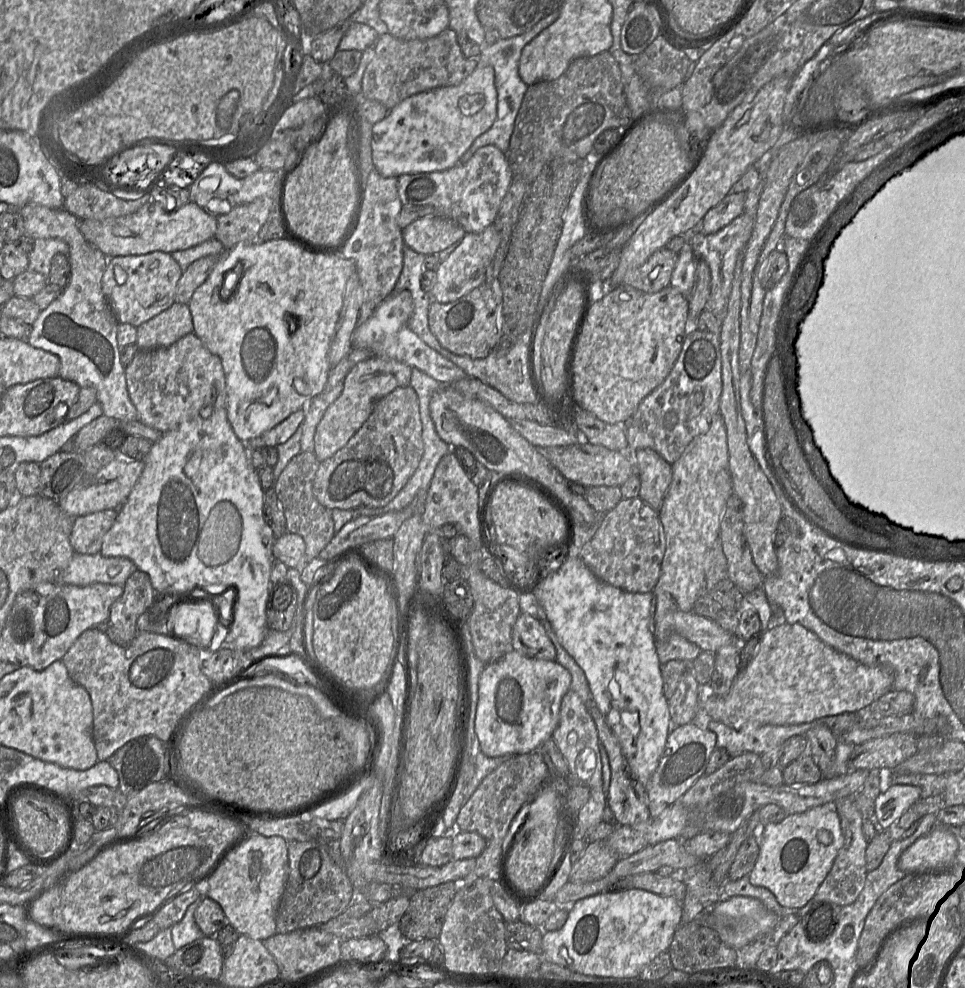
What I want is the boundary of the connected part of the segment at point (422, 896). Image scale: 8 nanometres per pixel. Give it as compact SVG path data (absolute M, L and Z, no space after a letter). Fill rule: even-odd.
M445 882L412 894L409 906L398 922L404 940L438 939L458 889L459 883Z

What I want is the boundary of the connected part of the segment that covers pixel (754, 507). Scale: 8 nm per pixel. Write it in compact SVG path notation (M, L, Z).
M743 254L738 257L734 269L727 309L721 323L720 349L722 361L722 393L719 414L726 429L728 448L728 467L732 480L733 494L742 504L744 534L752 553L753 562L764 577L774 574L778 569L778 559L774 545L775 533L782 519L780 503L766 476L759 468L747 443L745 423L740 404L739 370L739 315L741 310L740 285Z

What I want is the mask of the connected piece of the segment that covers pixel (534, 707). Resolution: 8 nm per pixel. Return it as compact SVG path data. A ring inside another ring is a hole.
M515 649L486 664L479 678L475 732L480 750L488 757L518 755L537 749L556 729L563 696L571 685L570 672L557 661L528 658Z

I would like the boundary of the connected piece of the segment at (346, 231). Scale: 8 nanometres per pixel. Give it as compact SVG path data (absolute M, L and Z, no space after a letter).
M345 115L334 118L325 133L307 146L299 164L289 171L284 208L289 226L297 235L323 246L341 246L348 241L359 215L360 198L354 162L348 147L348 119Z

